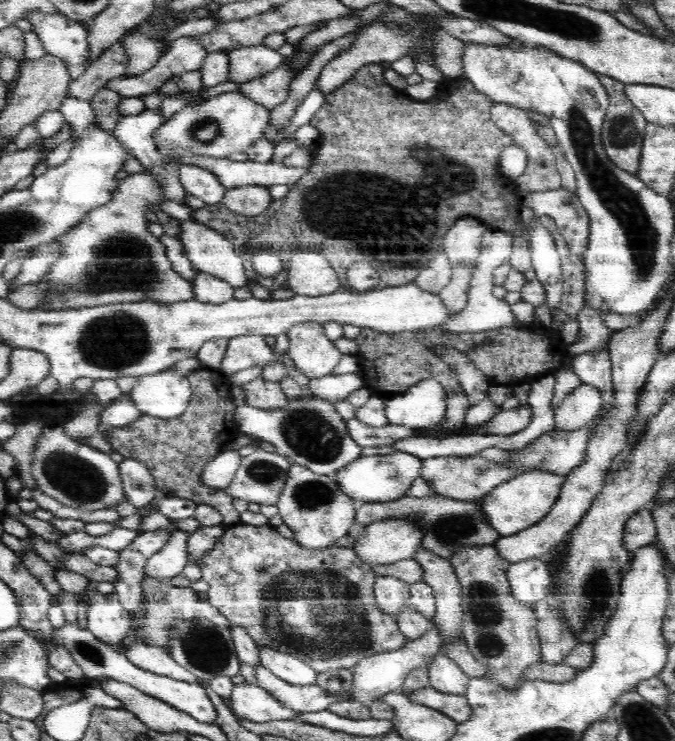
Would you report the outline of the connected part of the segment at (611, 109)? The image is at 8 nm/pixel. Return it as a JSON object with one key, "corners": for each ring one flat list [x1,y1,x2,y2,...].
{"corners":[[601,75,600,78,609,96,606,120,604,121,601,133,601,140,606,155,610,157,610,160,616,166,622,168,622,170,629,173,636,173,638,172,646,125,649,122,642,112,634,106,634,103,624,94,626,84,607,75]]}

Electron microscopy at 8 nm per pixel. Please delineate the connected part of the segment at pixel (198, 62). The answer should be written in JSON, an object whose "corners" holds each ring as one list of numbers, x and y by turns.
{"corners":[[182,36,170,43,170,46,171,50,167,50,166,53,162,54,156,66,151,70,144,72,141,76,126,77,123,75,122,77,114,78,113,80,110,80,109,84,106,84,106,87,104,88,112,89,120,93,123,97,142,97,146,96,146,94,158,93,159,89,174,77,180,77,186,72,190,73,202,69,208,53,206,53,206,50,198,43,196,37]]}

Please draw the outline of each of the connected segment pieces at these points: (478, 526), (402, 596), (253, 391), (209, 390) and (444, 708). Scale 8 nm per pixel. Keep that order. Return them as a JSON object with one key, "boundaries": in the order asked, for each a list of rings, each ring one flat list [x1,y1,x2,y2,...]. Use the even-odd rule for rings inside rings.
{"boundaries":[[[406,495,390,502,356,503,356,523,363,527,384,520,415,520,421,526,423,540,421,548,434,552,437,556,451,562,454,554,462,548,493,545,501,534,496,532,482,513,480,499,476,501,458,501,448,497,414,498]],[[377,576,373,586,376,602,383,612,391,616,391,620,398,620,398,614,410,602,410,583,394,576]],[[258,377,243,385,245,404,259,409,277,409,283,407,289,398,279,383]],[[204,367,187,377,193,395,186,412,171,419,143,414,133,423,116,426,114,430,102,435,110,442,116,458,133,458,146,465,159,495,187,499,197,506,212,506,223,516,224,525,237,525,241,523,241,515,234,508,233,499,224,493,224,489,202,485,200,476,204,466,222,451,223,447,242,435,235,422,238,406,231,398,231,386,227,376,220,371]],[[432,687,416,689,407,696,412,702,430,707,454,719,458,724,468,720,472,708,465,695,442,693]]]}

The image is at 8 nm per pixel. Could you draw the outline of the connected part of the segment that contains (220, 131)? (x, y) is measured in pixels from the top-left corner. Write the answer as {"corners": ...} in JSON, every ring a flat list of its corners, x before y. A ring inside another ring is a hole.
{"corners":[[226,90,224,93,218,94,218,96,214,96,214,98,210,97,208,100,200,102,200,104,190,103,186,105,172,117,164,120,153,133,152,138,159,152,161,152,162,158,166,155,166,159,174,160,182,166,184,162,179,162,179,158,184,154,228,158,227,156,232,153,244,153,250,146,254,145,254,142,264,137,268,124,271,124,270,109,254,102,251,98,248,98,239,91]]}

